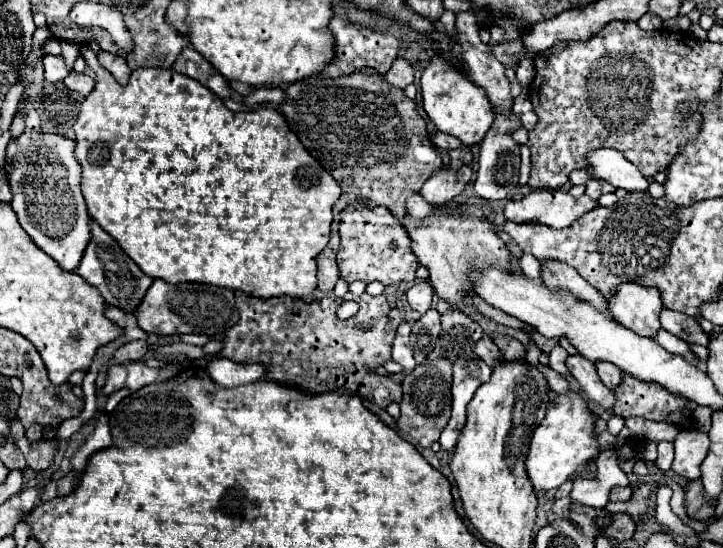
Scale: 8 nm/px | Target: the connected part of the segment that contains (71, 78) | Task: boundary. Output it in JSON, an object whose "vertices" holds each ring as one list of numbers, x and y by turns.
{"vertices":[[70,73,66,79,64,79,64,85,70,89,70,91,76,91,80,95,88,95,92,89,94,89,94,79,84,75,84,73]]}

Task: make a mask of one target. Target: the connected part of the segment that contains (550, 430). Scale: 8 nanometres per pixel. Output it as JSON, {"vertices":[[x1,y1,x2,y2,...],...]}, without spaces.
{"vertices":[[570,389,564,395,556,395,554,403,550,403,548,407,544,421,534,431,530,453,526,459,526,469,536,491,558,489,572,473,588,471,588,463,594,461,600,453,594,423,596,421,592,417,592,411,588,409,588,403,580,393]]}

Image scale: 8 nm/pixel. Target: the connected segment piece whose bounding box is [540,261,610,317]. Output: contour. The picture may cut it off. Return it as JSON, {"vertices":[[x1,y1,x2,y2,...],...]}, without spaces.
{"vertices":[[548,261,548,263,540,263,540,275,548,283,550,289,568,289,570,293,574,293,576,297,592,303,598,311,602,311,604,315,610,317,610,313,606,309,608,307,606,299,592,285,588,285,576,273,576,269,564,265,560,261]]}

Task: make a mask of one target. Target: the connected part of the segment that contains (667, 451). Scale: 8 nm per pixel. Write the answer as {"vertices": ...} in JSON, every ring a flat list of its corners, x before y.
{"vertices":[[664,441,658,445,658,457,656,457,656,467,662,471,662,473,668,473,670,471,670,465,672,465,672,459,674,459,674,449,672,449,672,443]]}

